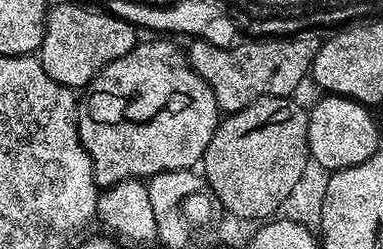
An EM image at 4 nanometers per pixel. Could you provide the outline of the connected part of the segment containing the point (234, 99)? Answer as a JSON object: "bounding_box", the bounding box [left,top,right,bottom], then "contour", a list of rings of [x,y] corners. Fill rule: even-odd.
{"bounding_box":[187,30,323,113],"contour":[[[302,30],[294,36],[253,38],[248,42],[250,44],[238,42],[231,48],[220,48],[197,38],[187,48],[190,66],[203,82],[207,82],[207,86],[211,86],[222,113],[238,112],[265,96],[292,97],[293,91],[312,73],[315,54],[319,54],[323,36],[317,30]]]}

